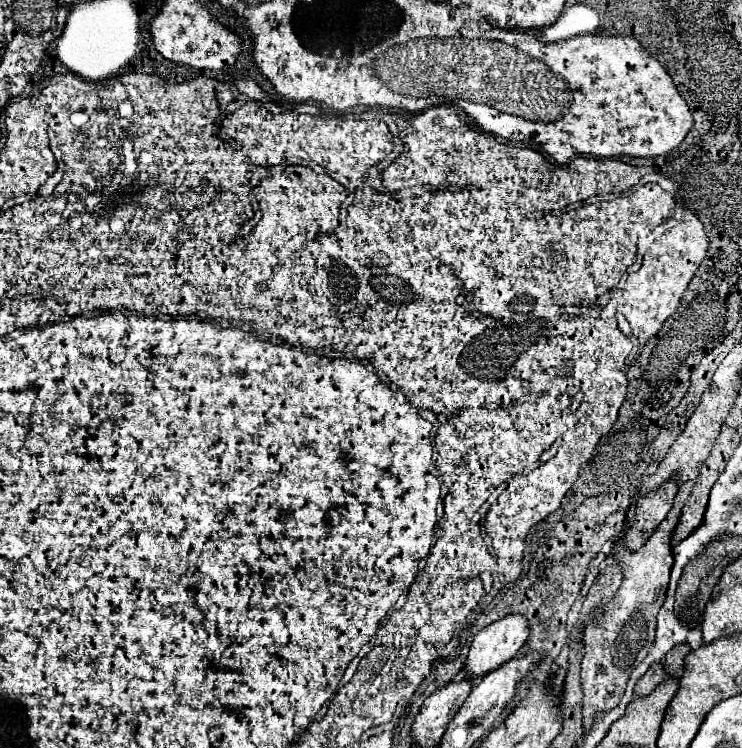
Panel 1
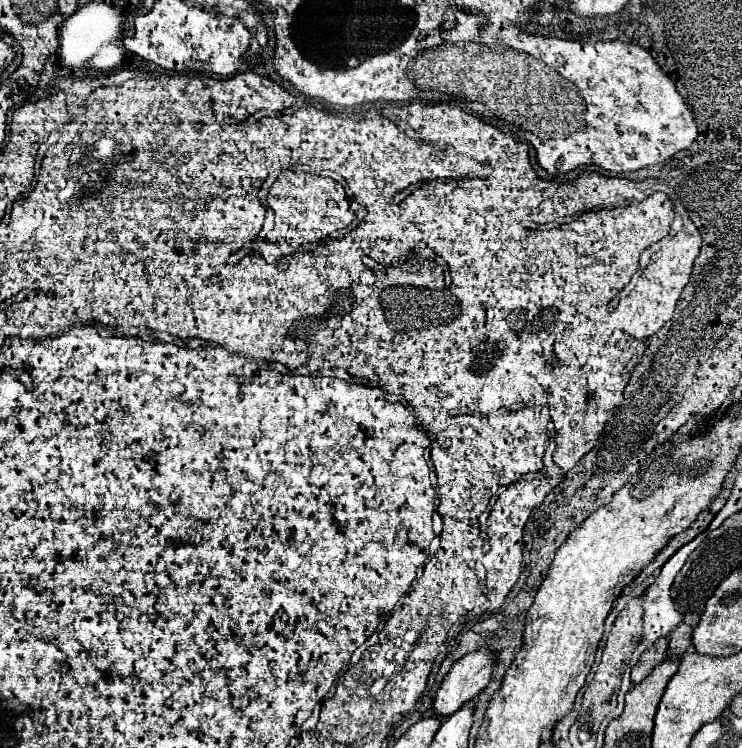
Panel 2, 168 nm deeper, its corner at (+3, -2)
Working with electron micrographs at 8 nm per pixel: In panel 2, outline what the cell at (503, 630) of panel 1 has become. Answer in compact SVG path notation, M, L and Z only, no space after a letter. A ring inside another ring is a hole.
M482 648L458 660L452 666L452 670L444 676L442 686L434 696L434 714L440 720L448 718L466 702L474 700L476 694L490 682L494 660L496 654L490 648Z

